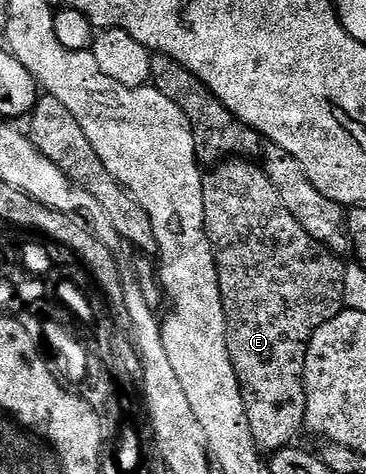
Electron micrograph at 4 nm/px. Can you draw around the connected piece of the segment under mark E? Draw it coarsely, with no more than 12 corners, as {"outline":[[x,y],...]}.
{"outline":[[259,165],[203,175],[204,230],[261,451],[304,426],[342,262]]}

